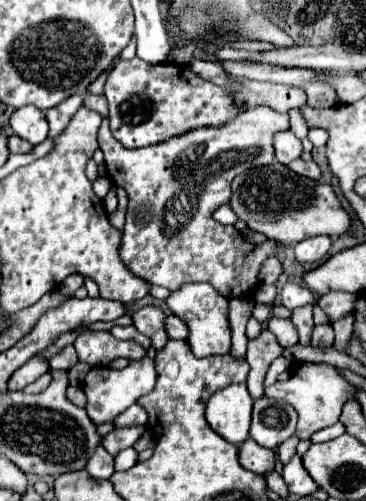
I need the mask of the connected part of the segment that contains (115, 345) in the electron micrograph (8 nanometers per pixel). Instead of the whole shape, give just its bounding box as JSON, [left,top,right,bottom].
[74,330,146,366]

